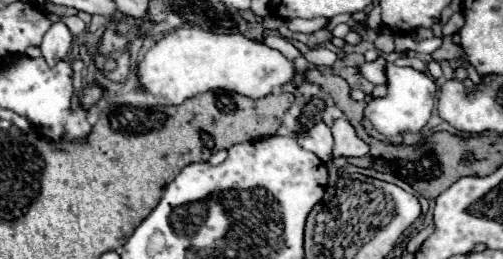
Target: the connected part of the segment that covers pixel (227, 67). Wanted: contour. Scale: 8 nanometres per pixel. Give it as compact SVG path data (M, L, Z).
M177 28L157 42L137 66L141 84L149 94L163 96L167 104L181 104L197 94L221 88L249 98L263 98L295 76L295 64L281 52L245 38L243 34L213 34L201 28Z

